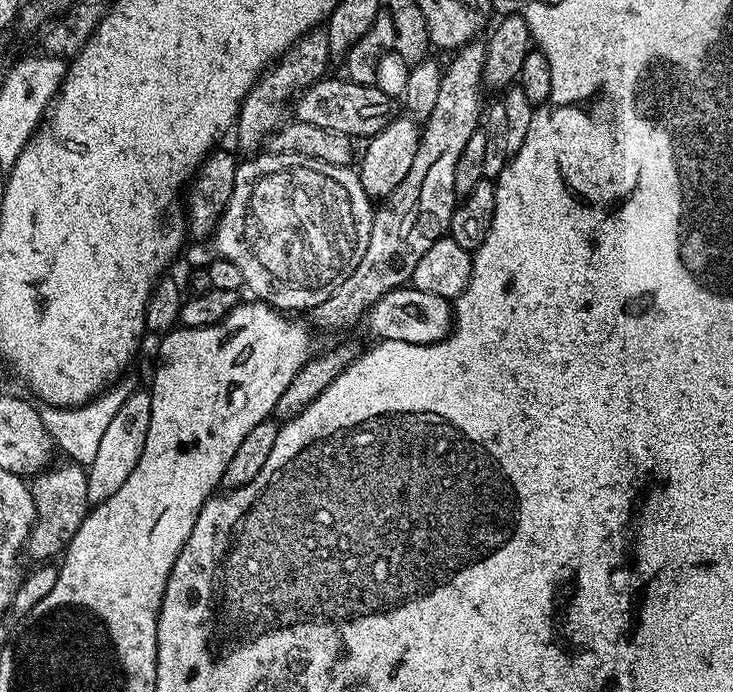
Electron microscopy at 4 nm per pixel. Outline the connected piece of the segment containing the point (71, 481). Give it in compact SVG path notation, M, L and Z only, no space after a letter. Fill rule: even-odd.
M65 463L58 465L57 468L45 467L31 477L30 491L35 519L32 521L26 541L26 552L29 557L34 552L53 552L59 557L90 511L87 471L76 463Z

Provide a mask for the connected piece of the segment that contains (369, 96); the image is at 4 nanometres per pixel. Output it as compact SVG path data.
M321 78L303 89L295 101L295 119L310 122L310 126L322 126L322 130L340 132L343 136L371 138L388 125L388 96L380 86L356 84L353 80L328 80Z

